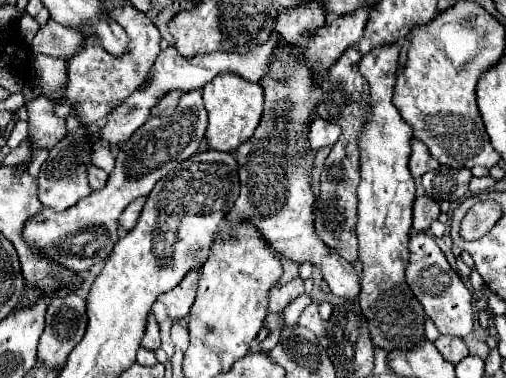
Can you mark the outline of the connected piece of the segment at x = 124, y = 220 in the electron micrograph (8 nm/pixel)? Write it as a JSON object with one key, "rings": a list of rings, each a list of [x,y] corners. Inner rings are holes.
{"rings":[[[139,198],[139,200],[131,202],[131,204],[123,210],[123,214],[119,216],[119,230],[121,230],[121,232],[129,232],[129,230],[135,226],[135,222],[137,222],[137,218],[139,218],[139,214],[141,214],[143,204],[145,204],[145,198]]]}

